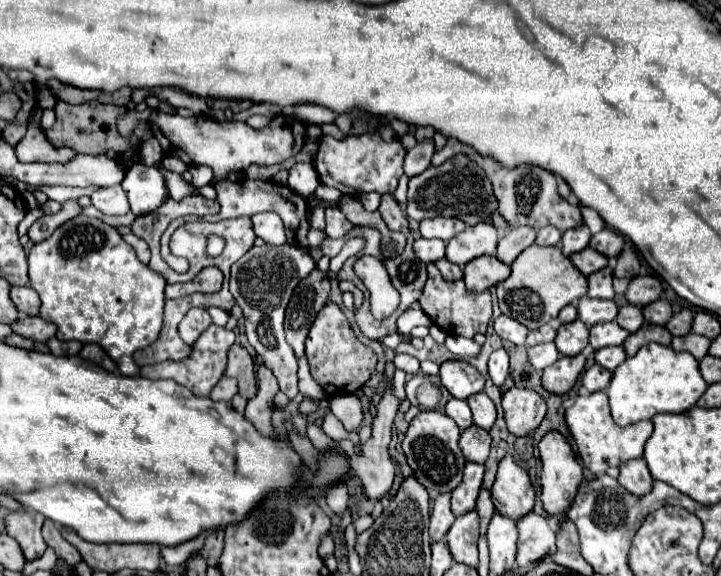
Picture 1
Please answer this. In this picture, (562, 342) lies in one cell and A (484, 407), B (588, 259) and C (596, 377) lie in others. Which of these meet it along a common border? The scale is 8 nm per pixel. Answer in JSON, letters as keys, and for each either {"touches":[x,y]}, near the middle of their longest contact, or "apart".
{"A":"apart","B":"apart","C":"apart"}

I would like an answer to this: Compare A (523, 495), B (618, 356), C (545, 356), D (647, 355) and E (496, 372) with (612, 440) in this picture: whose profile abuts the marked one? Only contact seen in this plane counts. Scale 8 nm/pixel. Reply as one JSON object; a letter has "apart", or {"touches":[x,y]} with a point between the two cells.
{"A":"apart","B":"apart","C":"apart","D":{"touches":[628,424]},"E":"apart"}

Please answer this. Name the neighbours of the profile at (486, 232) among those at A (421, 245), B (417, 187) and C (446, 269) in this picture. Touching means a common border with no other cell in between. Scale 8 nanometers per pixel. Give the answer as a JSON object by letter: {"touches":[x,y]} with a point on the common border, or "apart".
{"A":{"touches":[444,250]},"B":{"touches":[478,222]},"C":{"touches":[453,262]}}

